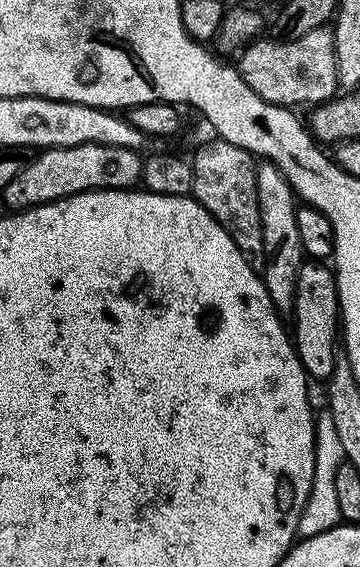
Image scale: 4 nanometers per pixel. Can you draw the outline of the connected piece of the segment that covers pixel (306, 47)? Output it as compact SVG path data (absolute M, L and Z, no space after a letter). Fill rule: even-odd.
M329 26L312 29L312 33L304 33L304 37L285 41L278 37L266 38L259 37L254 42L247 43L237 56L238 74L248 89L264 97L264 101L291 109L298 109L301 103L317 105L335 98L339 85L336 77L334 32Z

